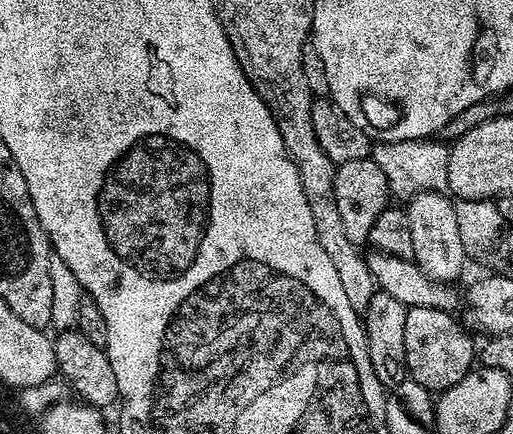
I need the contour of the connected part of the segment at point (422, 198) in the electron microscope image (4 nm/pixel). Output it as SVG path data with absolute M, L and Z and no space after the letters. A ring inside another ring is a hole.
M421 192L405 205L412 233L413 261L433 280L457 281L456 278L461 274L468 259L468 253L460 240L454 206L455 201L449 195L440 192Z

